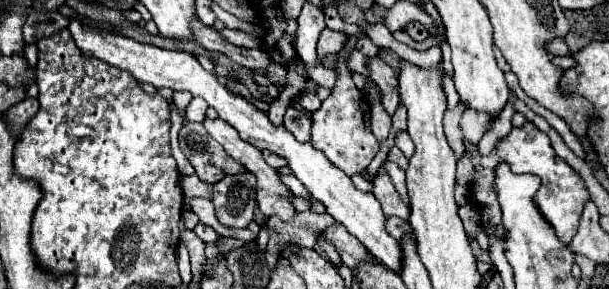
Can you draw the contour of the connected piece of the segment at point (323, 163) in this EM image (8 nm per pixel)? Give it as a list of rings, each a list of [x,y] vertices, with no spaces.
[[[71,20],[69,30],[73,34],[73,40],[77,42],[79,50],[85,56],[91,58],[99,58],[103,62],[107,62],[109,66],[115,66],[119,70],[129,72],[135,80],[139,82],[149,82],[155,88],[171,88],[171,90],[187,90],[193,96],[201,96],[211,108],[217,110],[219,118],[225,120],[227,124],[231,124],[239,136],[257,146],[259,150],[271,150],[275,154],[279,154],[281,158],[287,160],[287,166],[291,168],[291,172],[297,176],[297,180],[309,190],[309,194],[321,202],[327,210],[327,214],[331,214],[335,218],[335,222],[339,222],[341,226],[347,228],[349,234],[353,234],[365,248],[367,252],[371,252],[379,262],[383,262],[387,268],[391,268],[393,272],[401,272],[403,268],[403,252],[401,252],[401,242],[391,238],[389,232],[385,230],[385,214],[381,210],[379,200],[373,194],[361,192],[353,186],[351,178],[345,176],[343,170],[337,170],[337,166],[333,166],[325,154],[321,154],[321,150],[305,144],[305,142],[297,142],[293,134],[289,134],[289,130],[285,126],[275,126],[271,124],[269,116],[261,110],[257,110],[253,104],[249,104],[243,96],[235,96],[231,94],[215,76],[215,72],[207,72],[193,54],[189,52],[177,52],[177,50],[161,50],[157,46],[151,44],[141,44],[133,38],[125,38],[125,36],[115,36],[111,32],[99,30],[99,28],[91,28],[91,26],[83,26],[79,20]]]

